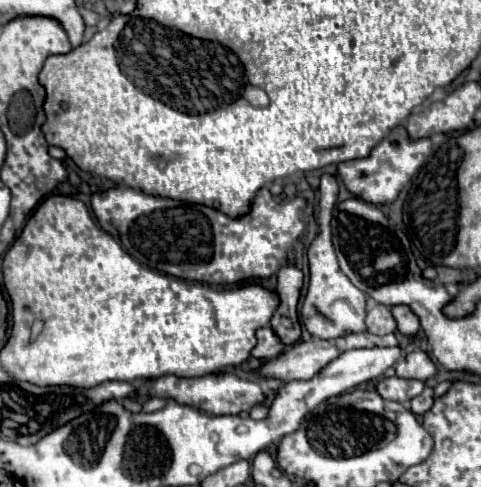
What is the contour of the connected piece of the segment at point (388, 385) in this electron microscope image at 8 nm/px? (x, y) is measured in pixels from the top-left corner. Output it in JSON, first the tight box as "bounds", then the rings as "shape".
{"bounds":[376,377,424,403],"shape":[[[390,377],[390,379],[380,379],[380,383],[376,385],[378,393],[382,399],[390,399],[390,401],[398,401],[398,403],[406,403],[412,397],[420,395],[424,389],[422,381],[416,379],[400,379],[400,377]]]}

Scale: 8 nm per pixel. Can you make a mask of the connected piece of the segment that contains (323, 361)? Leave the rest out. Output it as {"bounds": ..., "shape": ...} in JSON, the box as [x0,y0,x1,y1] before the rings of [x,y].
{"bounds":[262,337,340,381],"shape":[[[312,337],[310,341],[298,341],[276,359],[268,361],[262,369],[262,377],[276,377],[280,381],[312,379],[320,369],[340,355],[332,341]]]}

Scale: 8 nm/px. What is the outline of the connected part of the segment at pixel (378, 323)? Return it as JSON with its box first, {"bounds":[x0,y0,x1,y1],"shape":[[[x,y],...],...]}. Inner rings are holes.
{"bounds":[366,305,396,335],"shape":[[[378,305],[372,311],[368,311],[366,317],[366,327],[370,333],[374,335],[386,335],[386,333],[394,333],[396,331],[396,319],[390,313],[388,305]]]}

